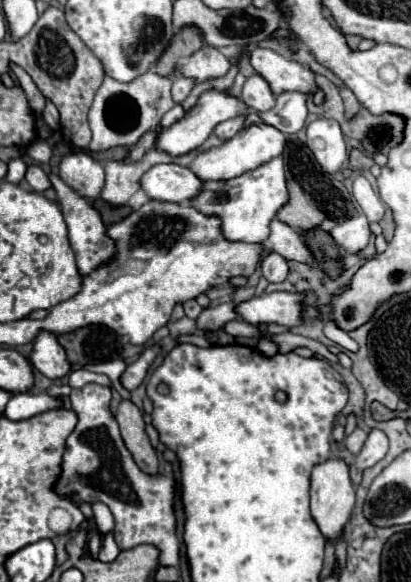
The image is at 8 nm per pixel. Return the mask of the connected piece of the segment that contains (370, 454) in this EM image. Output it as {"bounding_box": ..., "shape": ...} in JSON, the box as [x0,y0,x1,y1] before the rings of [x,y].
{"bounding_box":[351,429,387,485],"shape":[[[371,429],[361,453],[351,463],[351,481],[359,485],[363,471],[379,463],[385,455],[387,455],[387,435],[379,429]]]}

